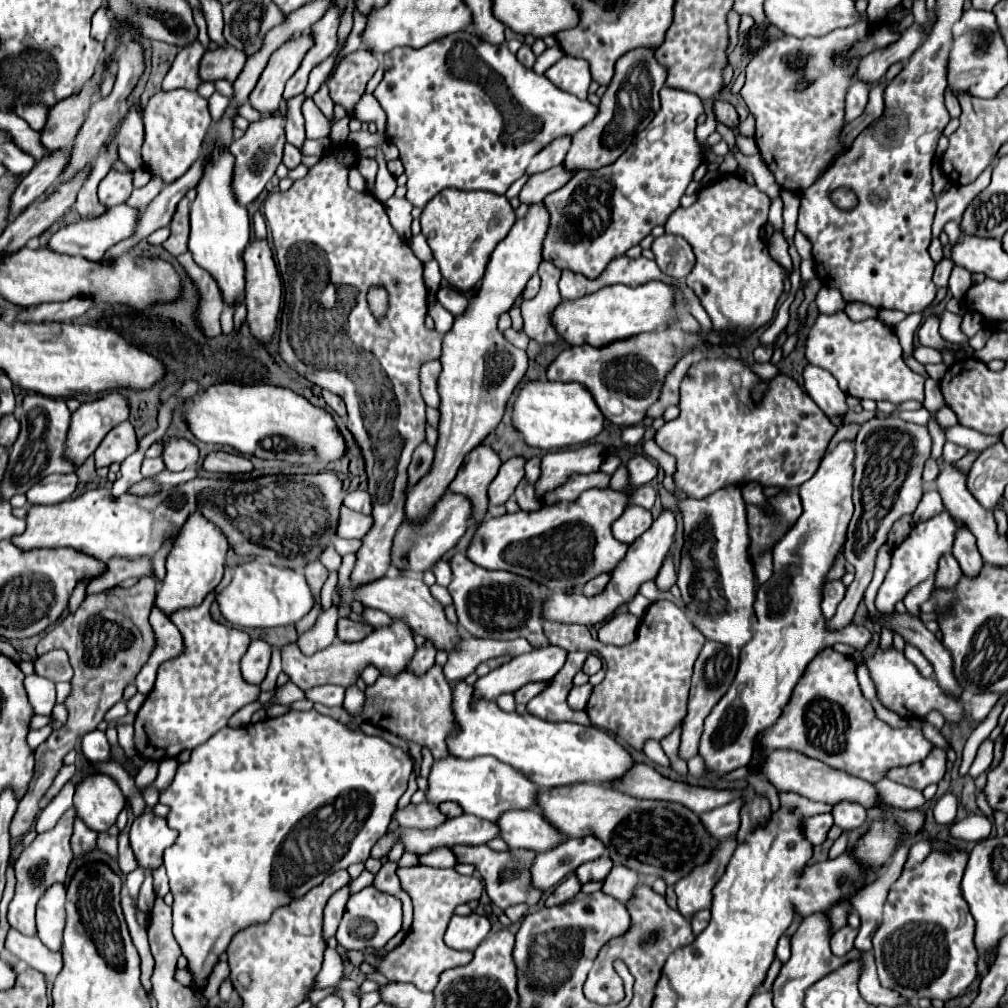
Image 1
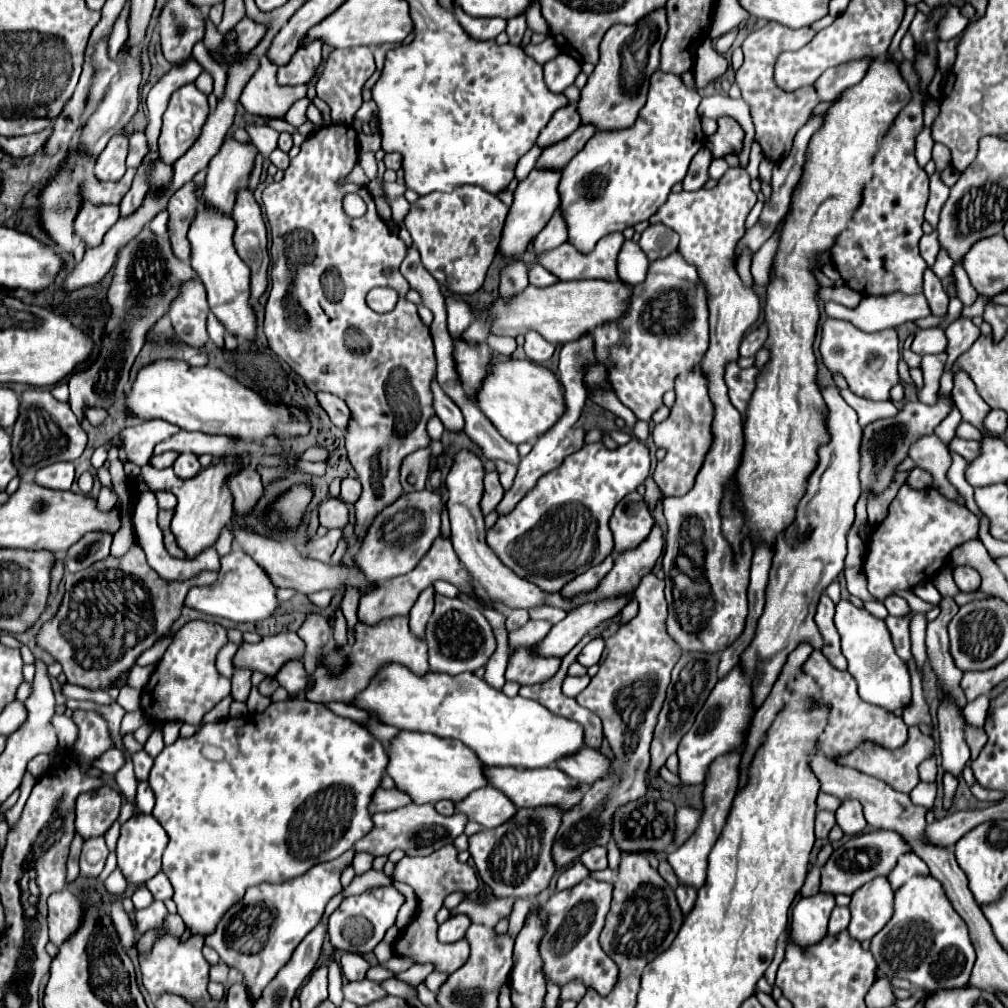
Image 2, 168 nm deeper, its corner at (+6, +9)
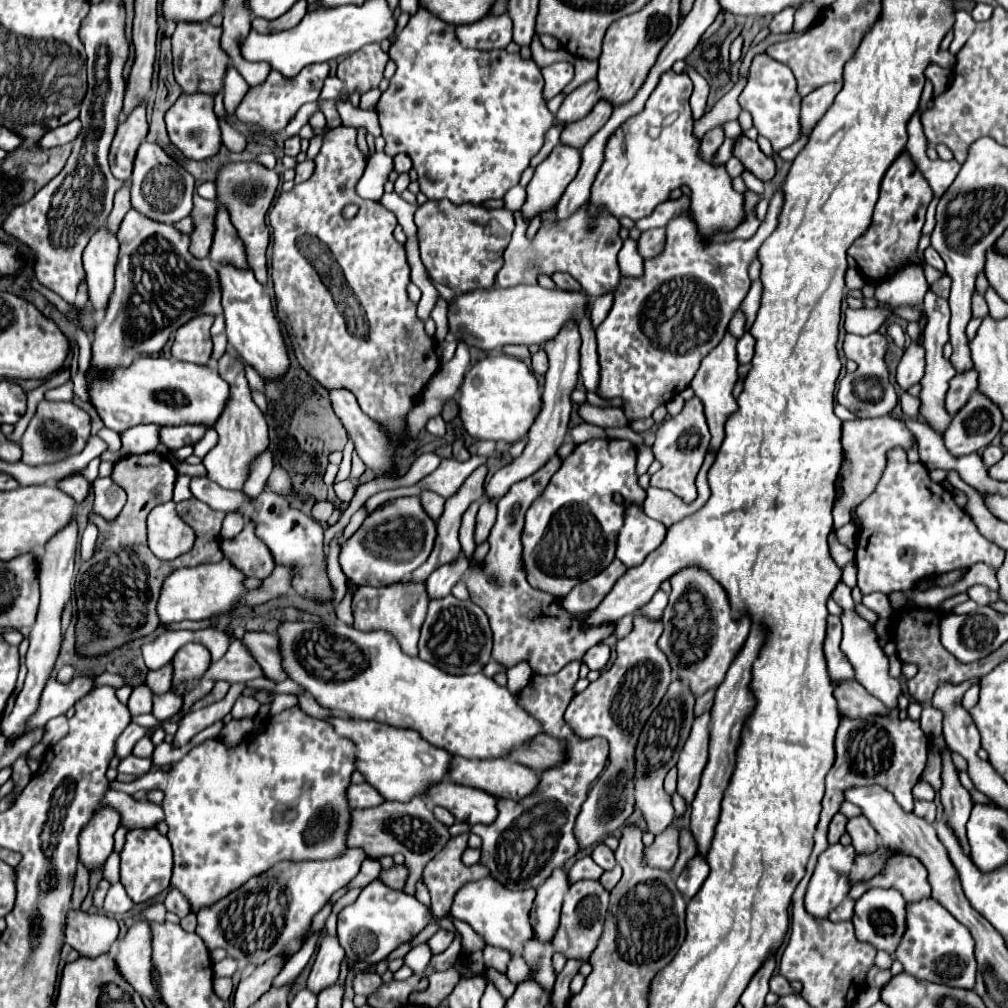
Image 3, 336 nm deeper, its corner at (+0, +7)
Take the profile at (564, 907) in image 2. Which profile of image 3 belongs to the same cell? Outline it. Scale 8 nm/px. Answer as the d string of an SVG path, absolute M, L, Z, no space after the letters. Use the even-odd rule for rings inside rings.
M581 879L573 883L565 895L565 911L561 913L561 923L559 929L553 937L555 951L563 953L567 959L589 959L591 951L595 949L595 943L599 941L599 935L603 933L603 919L607 917L607 907L609 907L609 891L603 889L599 881L591 879Z

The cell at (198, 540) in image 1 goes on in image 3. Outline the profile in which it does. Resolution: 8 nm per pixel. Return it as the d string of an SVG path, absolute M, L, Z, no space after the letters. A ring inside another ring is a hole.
M225 351L219 361L219 375L229 383L229 399L225 403L223 413L219 415L219 419L215 421L213 429L219 435L219 443L203 457L203 465L207 469L207 475L213 483L221 485L221 487L235 487L235 489L243 489L243 483L247 479L247 467L249 463L255 459L255 455L259 455L263 449L267 449L269 445L269 437L267 437L267 423L263 413L259 411L259 407L253 403L251 399L251 389L249 383L245 379L245 365L239 357L235 357L233 353Z

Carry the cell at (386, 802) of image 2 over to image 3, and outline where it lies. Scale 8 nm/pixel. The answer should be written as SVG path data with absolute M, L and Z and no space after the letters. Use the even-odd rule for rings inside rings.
M361 783L347 787L347 801L351 803L349 807L353 809L367 809L367 807L377 807L385 799L369 783Z

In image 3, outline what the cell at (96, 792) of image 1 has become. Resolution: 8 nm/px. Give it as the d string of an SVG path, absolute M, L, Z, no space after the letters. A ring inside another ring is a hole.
M101 809L93 815L91 823L79 835L79 861L95 871L105 865L107 857L113 853L113 833L117 831L119 815L111 809Z

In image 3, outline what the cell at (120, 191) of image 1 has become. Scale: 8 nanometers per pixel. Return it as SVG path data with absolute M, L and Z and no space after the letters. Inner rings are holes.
M141 101L139 105L135 105L127 121L117 127L115 139L111 143L109 165L111 165L113 177L119 181L127 181L131 177L135 153L147 135L145 109L147 109L147 101Z

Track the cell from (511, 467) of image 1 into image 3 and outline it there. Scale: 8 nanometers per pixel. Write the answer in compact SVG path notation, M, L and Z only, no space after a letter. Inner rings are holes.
M483 501L481 509L477 513L477 525L475 525L475 543L477 545L481 545L487 539L493 523L495 523L495 507L491 507L491 503Z

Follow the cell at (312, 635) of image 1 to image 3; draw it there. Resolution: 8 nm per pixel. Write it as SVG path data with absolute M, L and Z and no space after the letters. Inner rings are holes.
M277 694L271 703L270 716L277 715L283 710L294 707L297 703L298 699L294 694Z

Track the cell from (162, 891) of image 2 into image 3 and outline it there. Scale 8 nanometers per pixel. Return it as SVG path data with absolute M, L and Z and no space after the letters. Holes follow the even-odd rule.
M171 889L171 891L169 891L169 895L167 895L167 899L165 899L165 907L167 907L167 911L175 913L177 917L185 917L185 915L191 913L189 901L187 901L185 895L183 895L181 891L177 891L177 889Z

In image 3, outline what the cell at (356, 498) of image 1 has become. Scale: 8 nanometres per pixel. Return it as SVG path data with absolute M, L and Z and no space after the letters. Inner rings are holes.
M345 479L345 481L335 483L335 485L333 485L333 489L335 489L335 495L337 495L337 499L339 499L339 501L349 503L349 501L353 499L353 495L355 495L357 483L355 483L355 481L351 481L351 479Z

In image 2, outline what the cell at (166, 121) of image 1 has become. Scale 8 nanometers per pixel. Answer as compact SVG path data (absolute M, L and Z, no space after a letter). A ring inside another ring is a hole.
M193 83L183 85L173 93L169 109L163 115L163 129L159 137L161 161L173 165L199 137L201 127L209 115L207 95Z

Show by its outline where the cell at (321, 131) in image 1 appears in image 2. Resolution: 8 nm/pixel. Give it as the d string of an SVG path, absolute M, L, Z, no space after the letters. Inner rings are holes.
M299 101L299 105L293 105L285 117L287 123L291 123L295 129L301 127L307 121L307 105L309 101Z

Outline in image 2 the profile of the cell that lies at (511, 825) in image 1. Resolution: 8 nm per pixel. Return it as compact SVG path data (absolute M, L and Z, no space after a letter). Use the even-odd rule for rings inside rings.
M495 787L479 789L477 793L471 793L467 801L455 807L473 821L481 823L485 829L495 829L513 819L517 813L513 801L509 801L509 797L505 797L505 793Z

